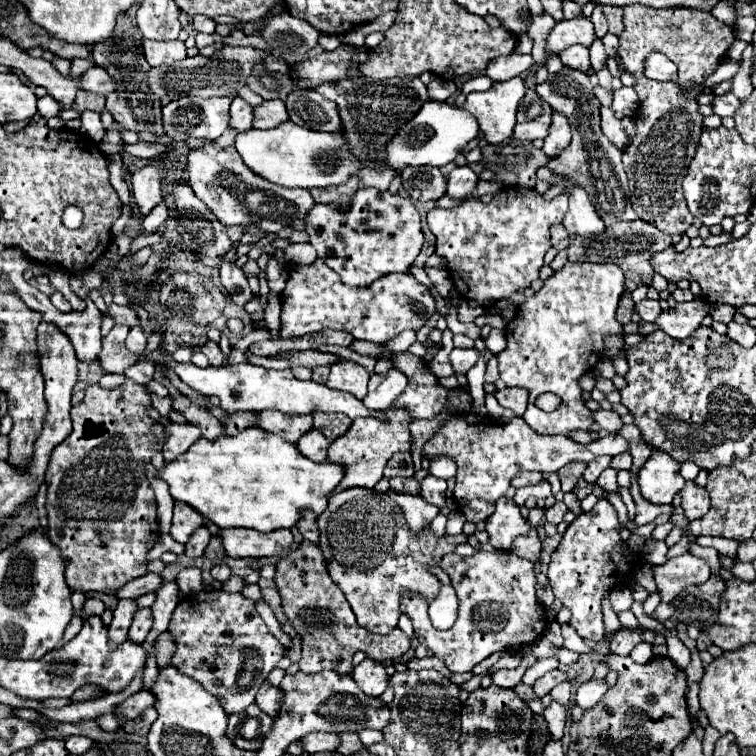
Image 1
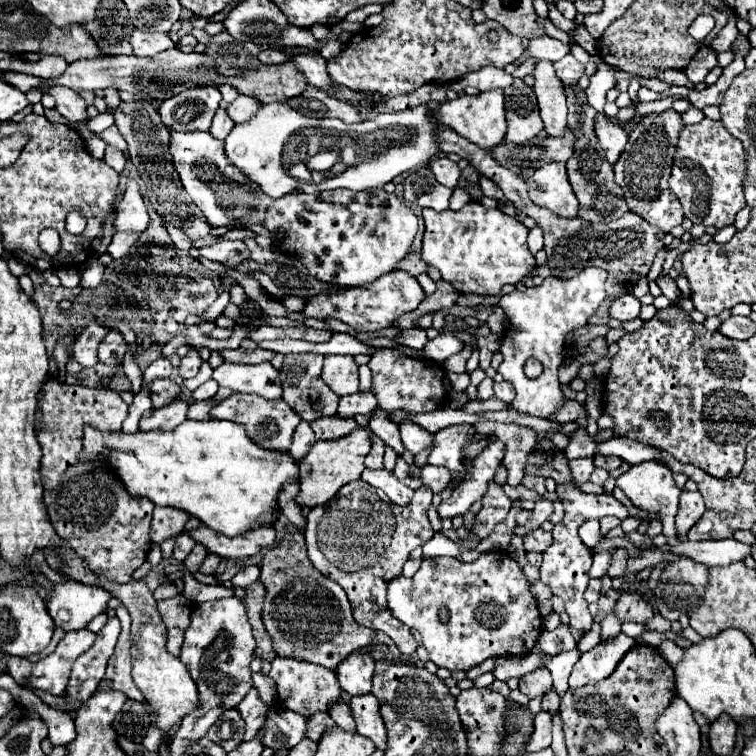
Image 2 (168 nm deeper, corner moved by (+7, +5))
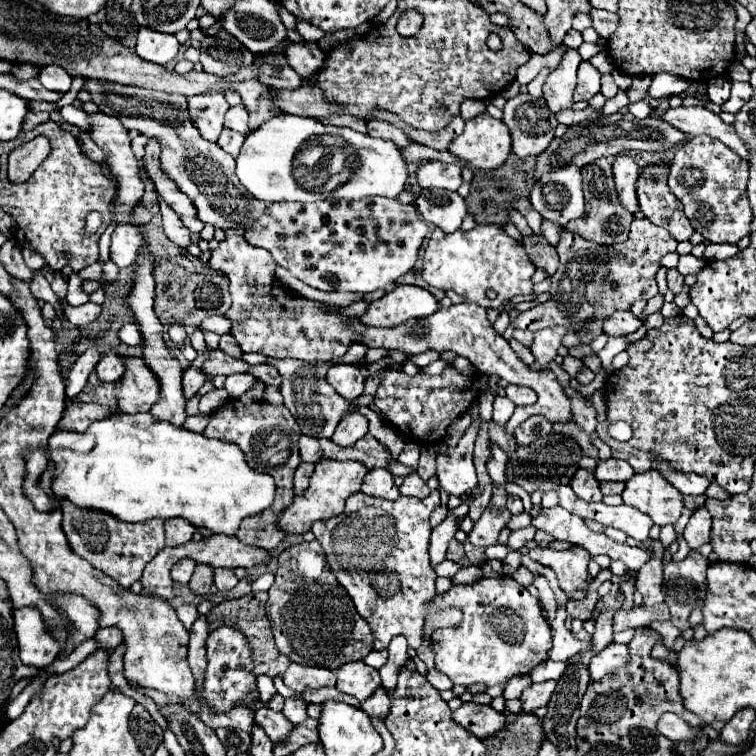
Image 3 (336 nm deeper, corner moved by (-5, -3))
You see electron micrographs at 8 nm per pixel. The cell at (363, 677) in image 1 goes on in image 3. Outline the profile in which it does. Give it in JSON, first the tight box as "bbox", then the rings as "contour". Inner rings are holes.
{"bbox":[336,661,382,701],"contour":[[[354,661],[348,665],[342,665],[338,671],[338,683],[336,689],[340,693],[352,695],[358,701],[366,701],[368,697],[372,697],[372,693],[376,689],[382,687],[380,675],[374,667],[368,667],[364,661]]]}

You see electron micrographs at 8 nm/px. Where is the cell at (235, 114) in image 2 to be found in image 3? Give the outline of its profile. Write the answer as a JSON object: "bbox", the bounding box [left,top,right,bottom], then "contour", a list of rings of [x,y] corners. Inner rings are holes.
{"bbox":[224,105,250,135],"contour":[[[236,105],[236,107],[230,107],[228,109],[224,125],[230,127],[230,129],[234,129],[234,131],[238,131],[238,133],[242,133],[242,135],[246,135],[250,131],[248,129],[248,117],[250,115],[248,115],[246,107],[244,105]]]}

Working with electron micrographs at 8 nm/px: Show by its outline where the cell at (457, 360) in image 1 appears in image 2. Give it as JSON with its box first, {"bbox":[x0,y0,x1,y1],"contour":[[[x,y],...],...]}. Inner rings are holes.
{"bbox":[422,331,462,363],"contour":[[[444,331],[444,333],[440,333],[436,339],[428,341],[422,351],[424,351],[424,357],[426,357],[426,359],[442,363],[442,361],[448,359],[450,355],[458,353],[460,347],[462,347],[460,339],[456,339],[456,335],[454,335],[452,331]]]}

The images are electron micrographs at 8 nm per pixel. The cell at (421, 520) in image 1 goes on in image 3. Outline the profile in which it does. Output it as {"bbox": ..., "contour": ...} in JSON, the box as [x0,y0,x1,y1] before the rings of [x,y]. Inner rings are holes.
{"bbox":[362,469,400,501],"contour":[[[370,469],[370,473],[364,477],[362,491],[372,497],[392,499],[396,501],[400,497],[400,491],[392,479],[392,475],[386,469]]]}

